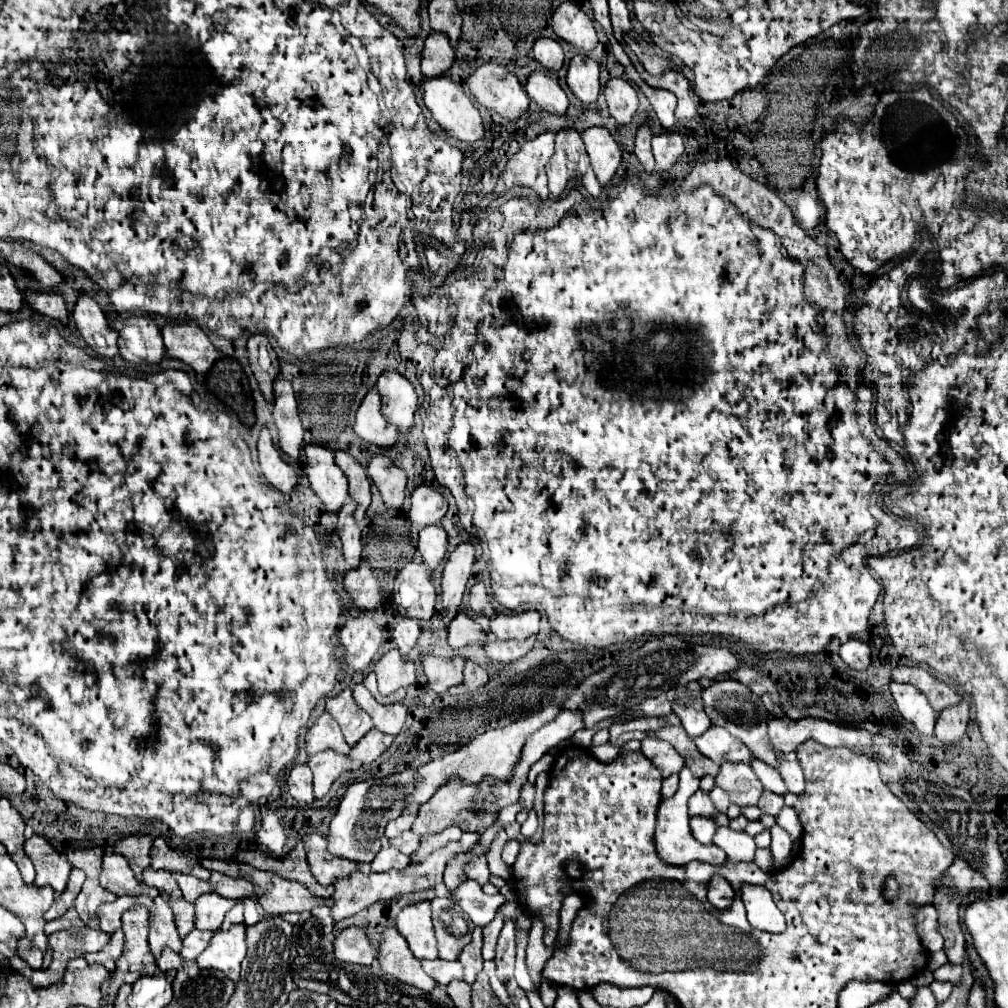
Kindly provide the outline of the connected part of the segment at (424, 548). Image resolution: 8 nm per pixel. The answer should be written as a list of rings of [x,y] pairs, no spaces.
[[[426,526],[420,532],[418,552],[422,556],[422,562],[428,564],[428,568],[436,568],[444,560],[446,546],[448,546],[448,538],[442,526]]]

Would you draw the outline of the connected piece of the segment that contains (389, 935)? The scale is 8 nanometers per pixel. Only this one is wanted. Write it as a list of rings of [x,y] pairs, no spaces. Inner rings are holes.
[[[388,920],[388,924],[382,930],[378,962],[386,974],[394,976],[400,982],[418,986],[424,992],[430,992],[436,986],[436,982],[422,970],[420,960],[414,958],[414,954],[408,948],[408,942],[398,934],[392,920]]]

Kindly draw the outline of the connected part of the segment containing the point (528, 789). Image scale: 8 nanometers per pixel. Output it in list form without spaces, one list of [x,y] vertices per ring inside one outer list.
[[[528,782],[520,790],[520,804],[522,804],[524,810],[532,810],[532,804],[534,804],[534,786],[528,784]]]

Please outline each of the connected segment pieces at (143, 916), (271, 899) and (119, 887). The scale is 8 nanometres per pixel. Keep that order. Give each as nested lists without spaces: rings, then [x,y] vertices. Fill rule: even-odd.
[[[134,906],[122,914],[124,950],[108,978],[110,998],[122,984],[134,984],[140,976],[150,976],[156,970],[156,962],[148,946],[148,918],[150,914],[146,906]]]
[[[202,860],[200,862],[204,868],[212,870],[212,872],[220,872],[220,874],[226,874],[226,876],[238,876],[247,878],[256,888],[256,894],[258,894],[258,902],[262,904],[262,908],[272,914],[272,916],[280,916],[280,914],[286,914],[286,912],[312,912],[316,906],[332,906],[332,900],[330,898],[318,898],[314,896],[310,890],[306,890],[302,884],[298,882],[292,882],[292,880],[286,880],[286,878],[280,878],[276,874],[266,874],[265,871],[252,868],[250,865],[236,862],[224,862],[224,860]]]
[[[106,848],[106,854],[102,858],[100,884],[102,884],[102,888],[114,892],[116,896],[124,896],[124,894],[128,894],[128,896],[148,896],[148,898],[158,896],[158,890],[136,882],[134,872],[130,870],[126,858],[116,854],[112,848]]]

